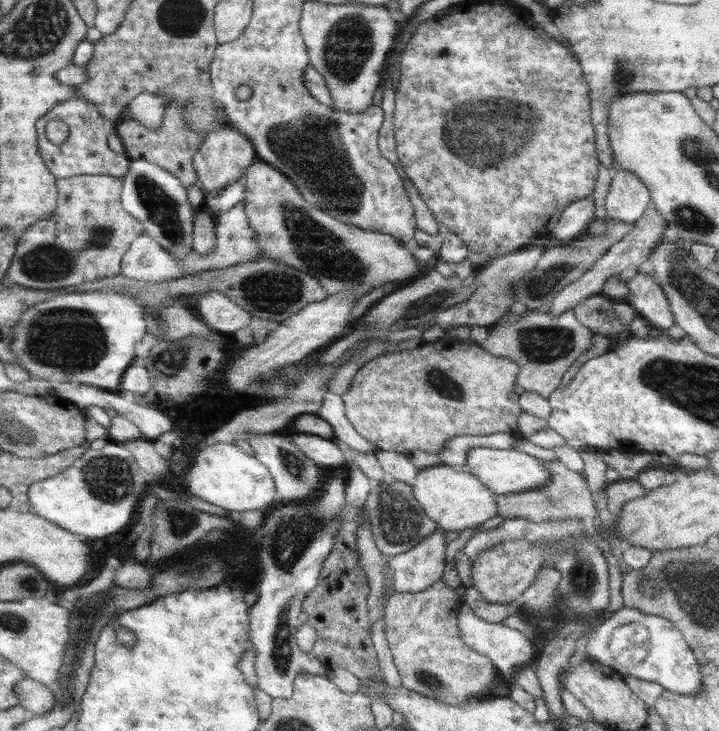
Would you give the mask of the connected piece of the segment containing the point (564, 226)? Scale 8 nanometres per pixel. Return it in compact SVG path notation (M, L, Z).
M592 195L571 202L553 225L547 241L569 242L576 239L586 230L587 225L596 218L594 215L595 210Z

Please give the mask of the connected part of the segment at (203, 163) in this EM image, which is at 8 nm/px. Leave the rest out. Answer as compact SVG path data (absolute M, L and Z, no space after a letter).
M226 124L222 128L218 128L216 132L210 132L192 158L192 165L198 174L203 196L205 198L216 196L218 192L222 192L226 186L230 186L234 182L246 184L245 169L256 158L252 142L244 134L240 134L236 128Z

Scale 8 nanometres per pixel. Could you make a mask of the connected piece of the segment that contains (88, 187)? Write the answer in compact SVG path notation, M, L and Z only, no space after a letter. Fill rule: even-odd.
M82 174L72 176L71 178L57 178L56 194L58 195L58 200L56 200L56 212L54 212L50 218L44 218L44 220L40 220L40 222L32 224L32 226L28 226L28 228L26 228L26 234L24 234L22 238L18 239L16 252L14 253L12 262L6 272L8 282L18 286L19 288L26 288L28 291L32 292L35 289L42 291L46 289L55 290L72 288L72 286L80 286L80 284L90 284L92 280L95 281L100 278L120 274L120 267L122 267L121 262L124 253L130 248L130 245L134 240L136 240L140 235L145 234L144 225L142 225L137 218L134 218L134 216L132 216L123 207L123 203L121 202L122 185L122 178L110 177L104 174Z

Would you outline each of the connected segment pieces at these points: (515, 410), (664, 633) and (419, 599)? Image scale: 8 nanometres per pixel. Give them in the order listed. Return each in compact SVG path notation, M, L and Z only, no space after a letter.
M447 337L436 342L427 341L412 350L396 354L388 352L372 358L356 370L348 392L342 395L344 411L356 432L379 450L404 455L414 450L436 454L442 452L444 444L454 436L486 436L496 432L519 435L516 422L523 410L519 405L519 395L514 391L519 372L515 362L486 352L476 342L460 342Z
M624 606L616 612L604 615L587 636L587 652L596 663L612 667L621 675L656 682L676 694L692 695L702 692L702 673L694 652L678 628L662 616L644 614L636 608Z
M438 580L421 592L395 591L387 599L384 636L402 687L452 706L462 706L472 698L494 696L491 690L501 681L501 674L488 656L470 649L460 637L458 610L463 600L454 589Z

